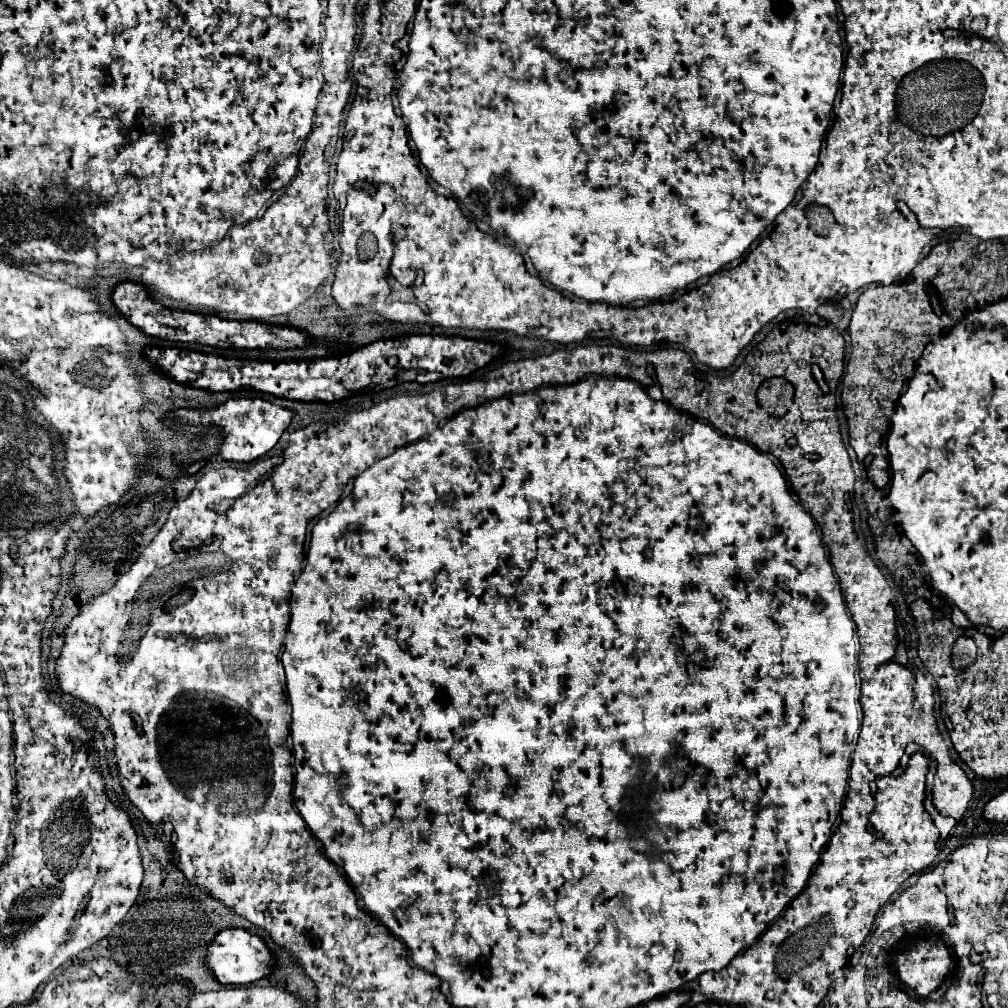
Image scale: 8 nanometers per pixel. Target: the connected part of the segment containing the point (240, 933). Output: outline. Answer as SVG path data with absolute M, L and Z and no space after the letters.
M227 928L227 930L221 930L213 942L209 944L207 948L207 954L201 958L207 972L213 974L213 978L217 982L221 982L223 986L241 986L241 984L251 984L259 978L265 978L271 974L271 968L273 968L273 958L269 954L269 948L265 946L265 942L255 936L255 934L249 934L247 930L243 928Z

